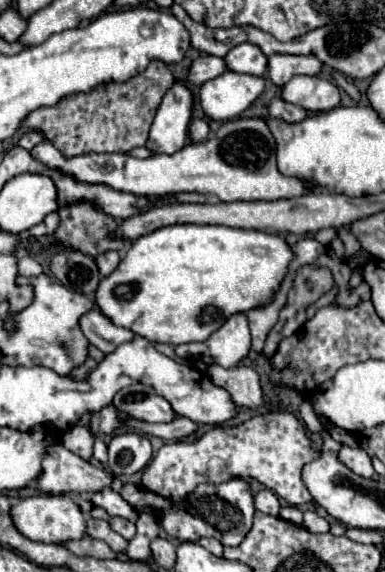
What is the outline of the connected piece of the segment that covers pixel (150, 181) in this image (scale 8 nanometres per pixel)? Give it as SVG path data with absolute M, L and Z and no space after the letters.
M240 118L222 124L222 128L206 142L190 144L176 154L158 154L146 160L132 158L128 154L86 154L64 158L48 140L40 142L30 154L44 166L72 176L86 184L106 184L120 192L136 196L160 196L176 192L200 192L216 194L224 202L236 200L280 200L306 194L308 188L298 178L286 178L280 174L274 162L274 138L262 118Z

